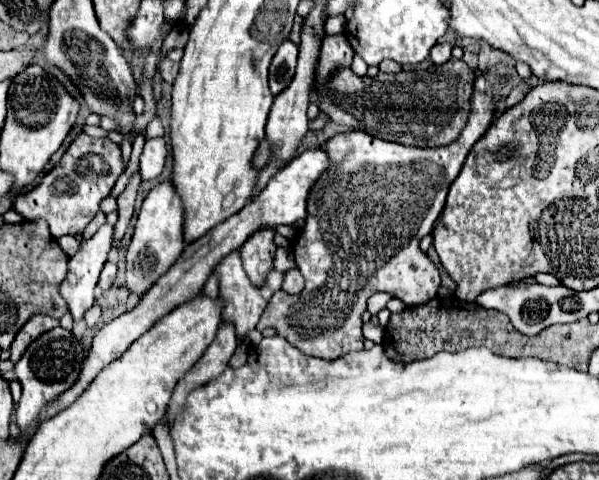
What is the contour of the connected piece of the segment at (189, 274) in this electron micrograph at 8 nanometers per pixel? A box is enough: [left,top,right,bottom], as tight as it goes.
[43,148,329,420]

